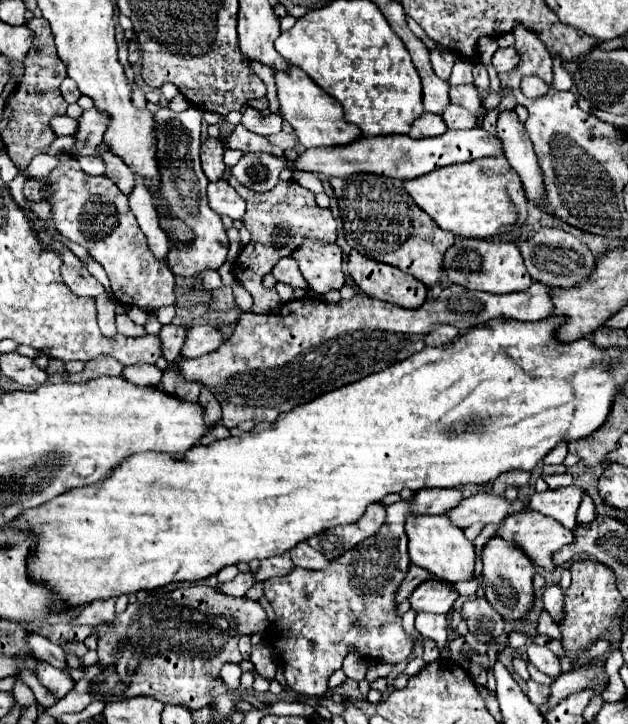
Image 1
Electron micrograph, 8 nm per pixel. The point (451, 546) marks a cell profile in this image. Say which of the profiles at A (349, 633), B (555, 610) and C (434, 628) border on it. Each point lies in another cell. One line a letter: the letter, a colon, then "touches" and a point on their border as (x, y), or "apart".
A: touches (405, 531)
B: apart
C: apart

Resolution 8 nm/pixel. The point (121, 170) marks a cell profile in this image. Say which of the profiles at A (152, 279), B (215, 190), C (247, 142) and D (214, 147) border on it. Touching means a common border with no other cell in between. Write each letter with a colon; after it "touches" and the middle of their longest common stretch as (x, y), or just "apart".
A: touches (115, 185)
B: apart
C: apart
D: apart

